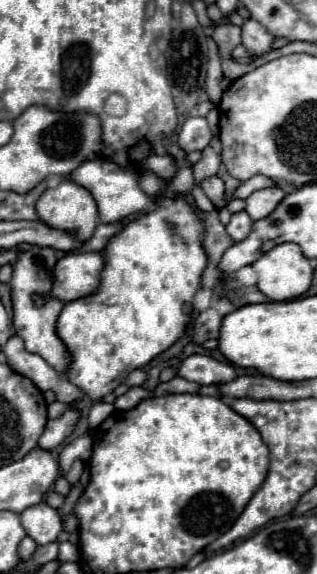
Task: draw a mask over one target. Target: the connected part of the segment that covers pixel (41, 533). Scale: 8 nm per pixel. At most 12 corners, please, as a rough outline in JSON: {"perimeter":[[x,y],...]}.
{"perimeter":[[47,503],[21,513],[27,535],[37,545],[57,541],[61,517]]}

